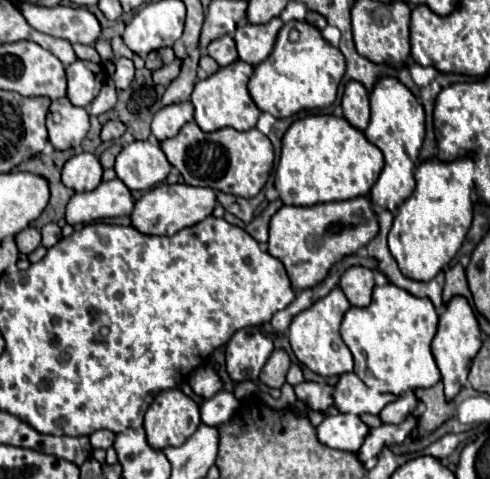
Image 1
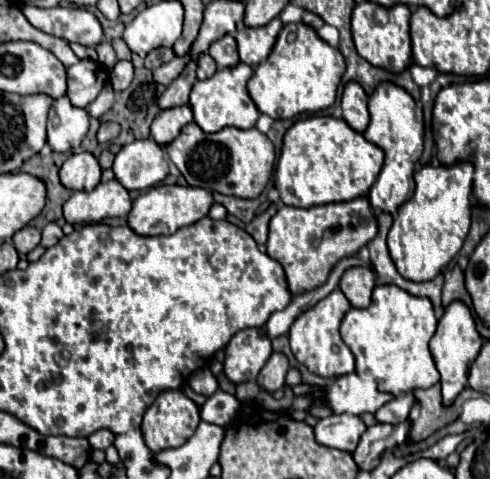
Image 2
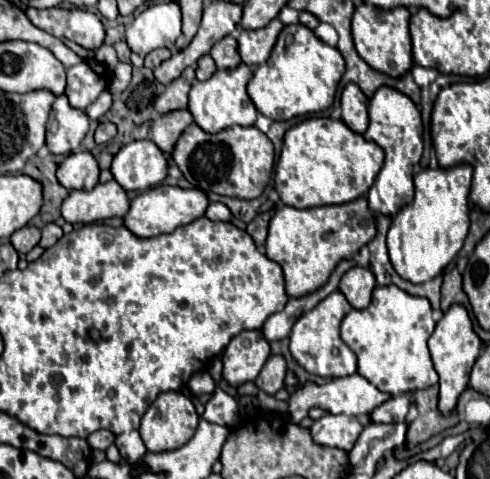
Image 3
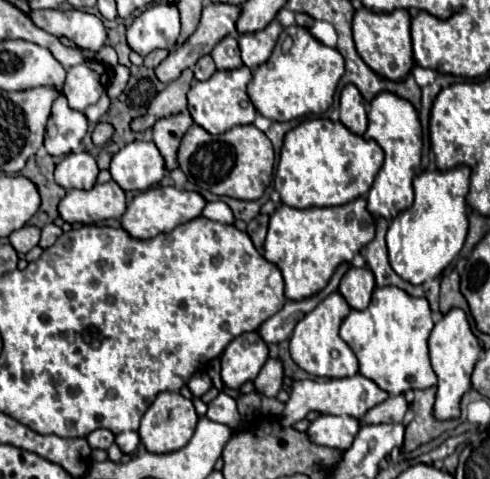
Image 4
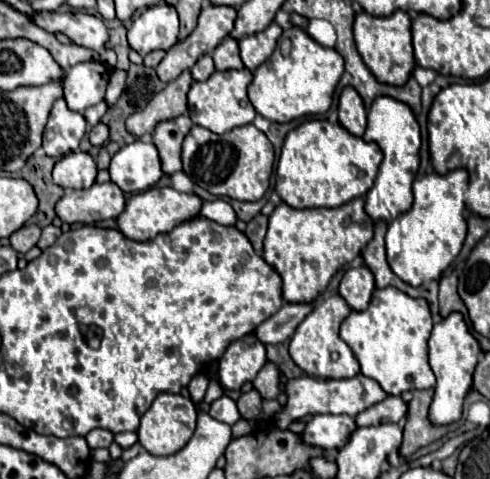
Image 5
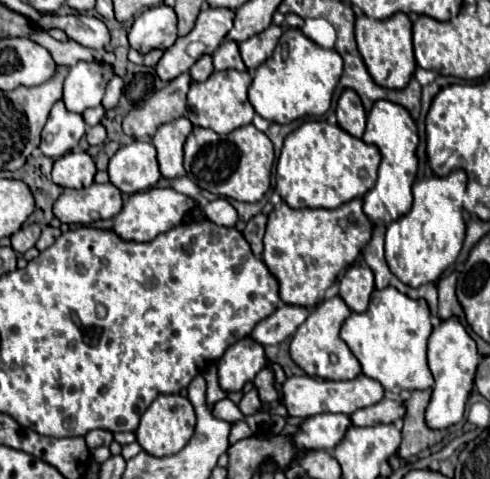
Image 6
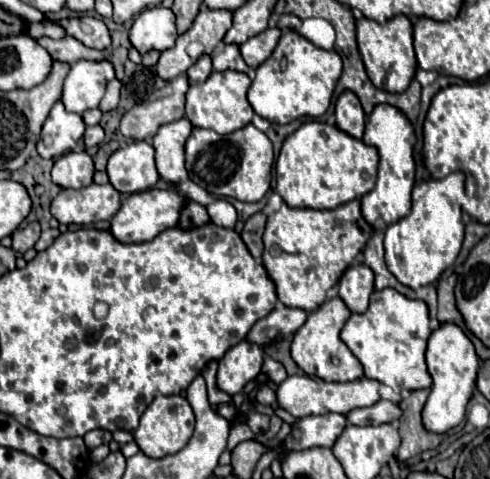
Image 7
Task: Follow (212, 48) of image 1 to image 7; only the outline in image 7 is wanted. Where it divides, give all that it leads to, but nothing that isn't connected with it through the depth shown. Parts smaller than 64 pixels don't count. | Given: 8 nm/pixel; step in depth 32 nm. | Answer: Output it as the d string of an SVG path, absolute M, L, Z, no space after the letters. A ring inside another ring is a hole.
M224 44L218 52L212 54L212 66L214 70L236 70L236 72L250 72L250 68L246 66L240 50L236 44Z

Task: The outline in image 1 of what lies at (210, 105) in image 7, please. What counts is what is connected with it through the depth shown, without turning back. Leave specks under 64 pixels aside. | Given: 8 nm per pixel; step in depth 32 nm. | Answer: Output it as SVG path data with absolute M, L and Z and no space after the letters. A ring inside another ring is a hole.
M238 60L232 66L220 68L210 78L196 82L190 102L194 106L194 120L204 132L216 132L226 126L232 126L236 130L250 130L256 126L260 110L254 104L252 96L248 94L248 88L246 88L252 72L254 72L254 68L250 64Z

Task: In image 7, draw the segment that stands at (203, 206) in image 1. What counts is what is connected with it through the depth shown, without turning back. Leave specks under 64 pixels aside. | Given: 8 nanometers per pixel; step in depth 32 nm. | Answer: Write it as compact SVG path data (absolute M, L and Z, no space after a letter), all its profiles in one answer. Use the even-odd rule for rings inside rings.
M146 190L140 194L130 194L120 210L112 216L110 220L110 234L124 242L124 244L136 244L136 242L148 242L152 238L156 238L162 230L166 228L174 228L178 224L180 218L180 210L182 210L182 196L174 190Z

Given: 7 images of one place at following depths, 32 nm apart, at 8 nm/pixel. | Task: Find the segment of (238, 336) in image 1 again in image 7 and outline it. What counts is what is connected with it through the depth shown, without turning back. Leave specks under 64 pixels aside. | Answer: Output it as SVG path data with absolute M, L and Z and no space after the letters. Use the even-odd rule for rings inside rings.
M242 340L240 344L232 346L218 364L216 386L218 390L234 396L238 394L250 380L260 374L264 360L264 352L258 344L250 344Z

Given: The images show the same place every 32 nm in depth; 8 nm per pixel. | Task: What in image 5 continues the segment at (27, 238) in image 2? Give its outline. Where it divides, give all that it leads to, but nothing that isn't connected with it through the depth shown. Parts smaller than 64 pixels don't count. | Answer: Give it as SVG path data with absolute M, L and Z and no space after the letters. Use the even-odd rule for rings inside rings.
M30 224L30 226L24 226L24 228L16 230L16 232L10 236L10 244L12 244L12 248L14 248L16 252L24 254L24 252L28 252L32 246L36 246L38 238L40 238L40 226Z

